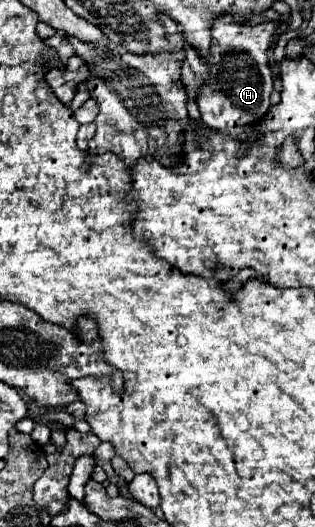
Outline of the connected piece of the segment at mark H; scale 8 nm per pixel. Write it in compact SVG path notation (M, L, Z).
M286 18L280 20L268 20L256 26L250 24L236 24L236 22L222 22L222 20L214 20L212 22L212 44L210 44L210 56L206 58L208 64L208 80L204 82L204 86L200 86L200 94L196 96L196 104L200 108L202 114L202 122L206 126L212 126L216 130L222 132L230 132L234 138L242 138L244 136L244 128L252 122L258 122L270 108L270 92L274 90L274 80L272 80L272 68L268 62L268 44L274 36L274 32L278 30L278 26L286 22Z

